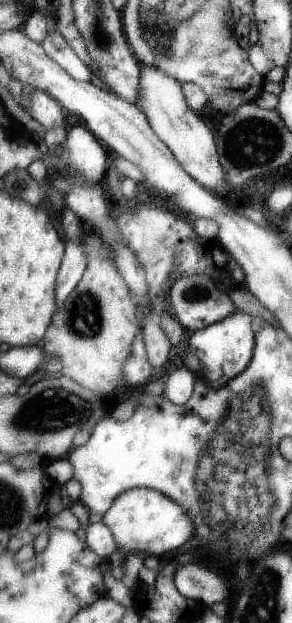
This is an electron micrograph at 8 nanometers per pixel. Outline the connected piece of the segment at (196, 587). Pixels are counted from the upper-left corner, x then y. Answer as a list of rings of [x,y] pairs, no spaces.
[[[184,565],[174,573],[177,591],[187,599],[202,601],[205,605],[212,605],[228,597],[228,585],[222,575],[204,569],[201,565]]]

